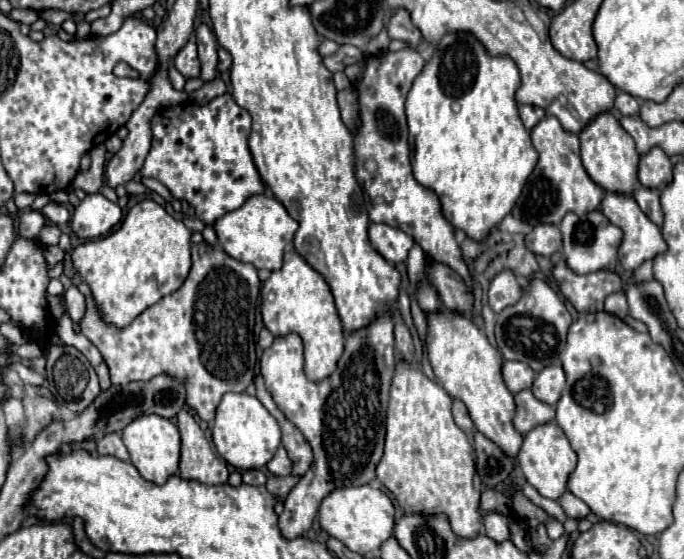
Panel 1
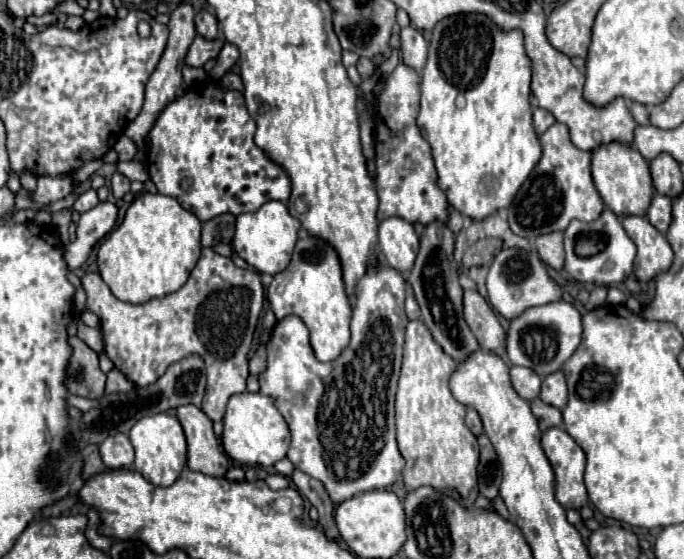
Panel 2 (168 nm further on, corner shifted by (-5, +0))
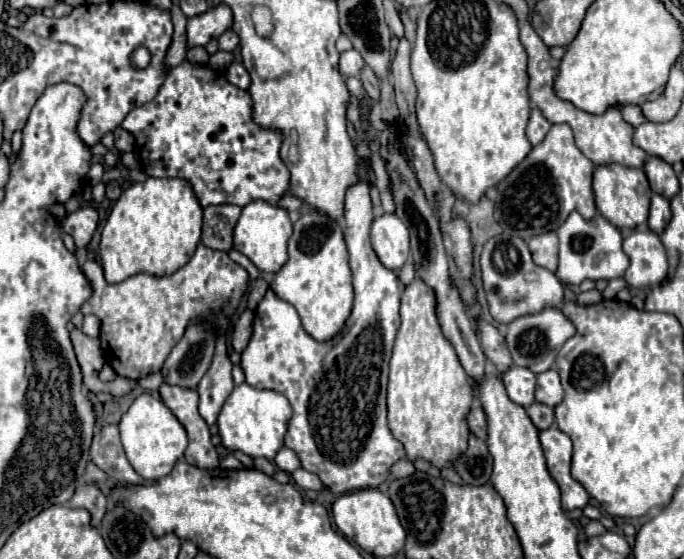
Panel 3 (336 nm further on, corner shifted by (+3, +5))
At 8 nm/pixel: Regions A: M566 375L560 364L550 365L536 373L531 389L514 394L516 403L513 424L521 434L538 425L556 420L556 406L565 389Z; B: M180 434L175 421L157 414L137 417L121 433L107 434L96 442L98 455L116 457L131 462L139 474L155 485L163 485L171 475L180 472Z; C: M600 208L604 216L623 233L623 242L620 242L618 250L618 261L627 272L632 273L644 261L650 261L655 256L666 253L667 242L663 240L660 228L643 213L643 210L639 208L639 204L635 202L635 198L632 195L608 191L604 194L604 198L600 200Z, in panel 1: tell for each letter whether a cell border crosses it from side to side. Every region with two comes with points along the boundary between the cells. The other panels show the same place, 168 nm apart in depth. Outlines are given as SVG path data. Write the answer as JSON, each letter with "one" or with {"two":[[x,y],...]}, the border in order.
{"A":{"two":[[530,389],[539,400],[554,407]]},"B":{"two":[[121,433],[121,440],[128,452],[130,461]]},"C":"one"}

